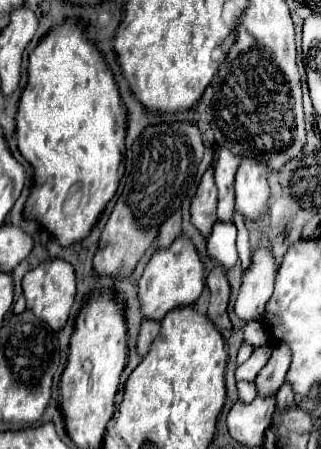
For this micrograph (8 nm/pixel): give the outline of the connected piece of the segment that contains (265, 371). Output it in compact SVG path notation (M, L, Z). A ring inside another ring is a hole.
M279 343L277 347L273 347L273 355L271 355L269 363L259 371L259 375L255 379L255 387L257 387L257 395L259 397L275 395L275 391L285 381L285 373L289 369L289 361L291 361L291 351L289 351L287 345Z

